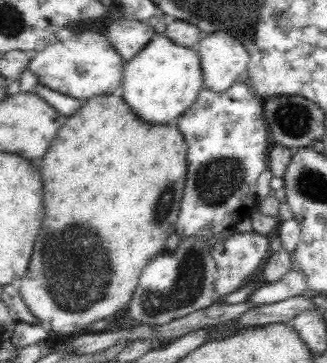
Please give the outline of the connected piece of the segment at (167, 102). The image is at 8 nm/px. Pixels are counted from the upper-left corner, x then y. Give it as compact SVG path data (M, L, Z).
M157 34L138 55L124 63L121 88L124 103L140 121L152 127L176 125L204 88L196 49L178 47L166 35Z

